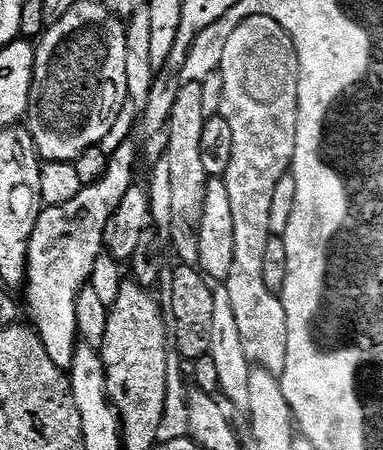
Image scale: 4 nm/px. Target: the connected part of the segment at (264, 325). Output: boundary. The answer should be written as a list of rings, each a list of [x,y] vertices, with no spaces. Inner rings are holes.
[[[252,16],[244,20],[228,36],[228,44],[224,44],[224,56],[220,60],[220,69],[224,76],[224,92],[221,108],[221,115],[224,120],[228,120],[228,125],[232,127],[232,164],[228,164],[228,172],[225,176],[226,187],[228,188],[228,201],[232,204],[232,228],[236,239],[236,257],[232,260],[232,272],[224,280],[224,289],[228,292],[228,298],[232,300],[232,313],[236,315],[236,328],[240,328],[240,340],[244,340],[244,352],[250,357],[251,363],[255,367],[267,370],[273,374],[281,375],[286,367],[286,357],[288,356],[288,316],[284,312],[284,304],[281,297],[273,294],[264,284],[264,250],[268,245],[271,236],[270,221],[272,220],[272,196],[276,192],[276,184],[285,174],[291,173],[294,165],[294,153],[296,152],[296,124],[298,123],[298,85],[300,84],[300,64],[298,63],[298,53],[296,44],[292,44],[292,36],[280,28],[276,20],[268,16]]]

